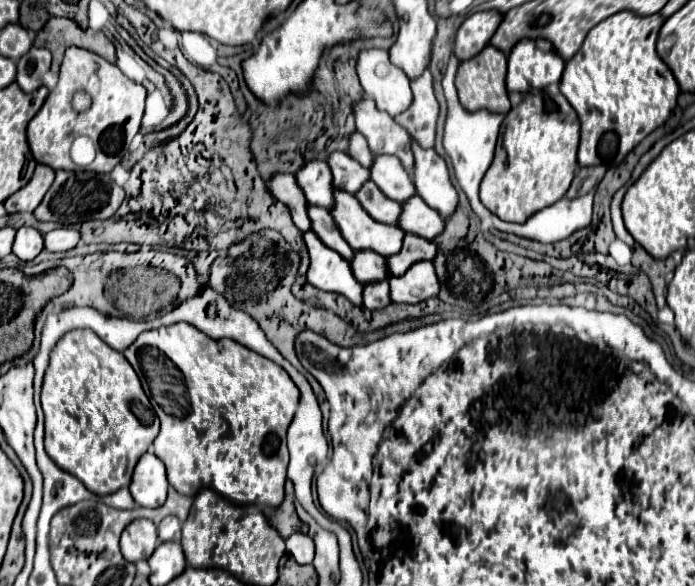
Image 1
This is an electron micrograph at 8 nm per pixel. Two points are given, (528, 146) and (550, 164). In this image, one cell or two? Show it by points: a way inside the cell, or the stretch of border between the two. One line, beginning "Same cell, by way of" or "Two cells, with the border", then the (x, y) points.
Same cell, by way of (542, 153)

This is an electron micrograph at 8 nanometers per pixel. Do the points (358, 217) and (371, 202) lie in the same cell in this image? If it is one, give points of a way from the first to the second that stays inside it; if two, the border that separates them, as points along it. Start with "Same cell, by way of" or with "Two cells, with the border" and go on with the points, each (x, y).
Two cells, with the border (355, 195), (362, 208), (374, 220), (377, 220), (379, 223), (398, 225)

